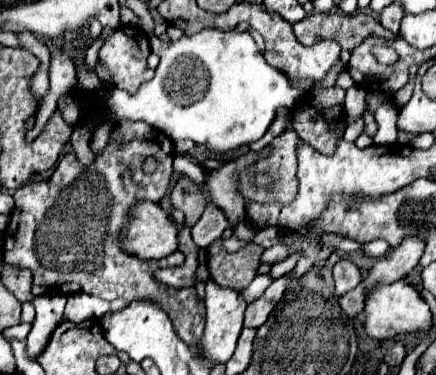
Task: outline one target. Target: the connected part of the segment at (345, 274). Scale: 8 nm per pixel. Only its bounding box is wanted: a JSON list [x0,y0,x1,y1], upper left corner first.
[334,259,362,295]

